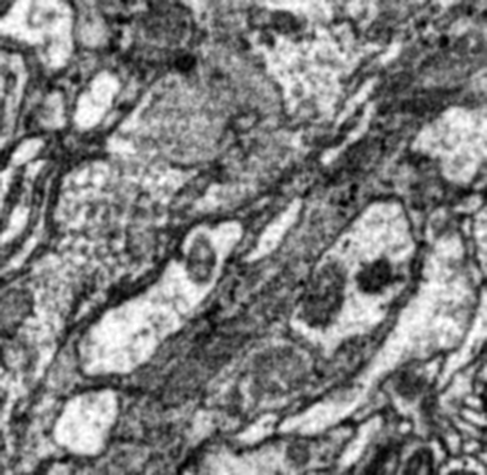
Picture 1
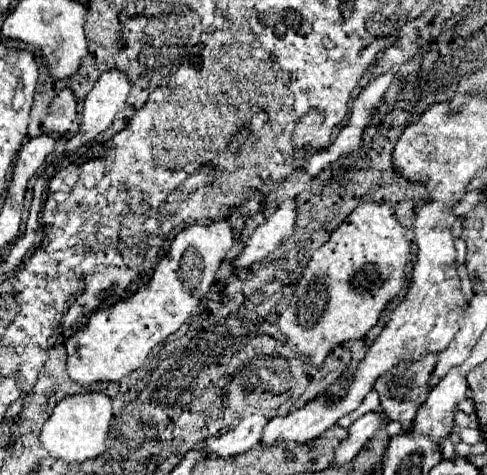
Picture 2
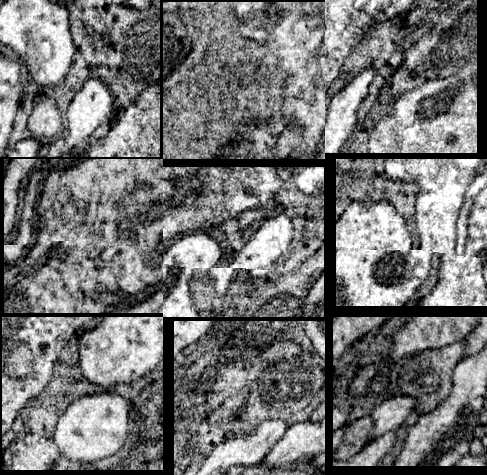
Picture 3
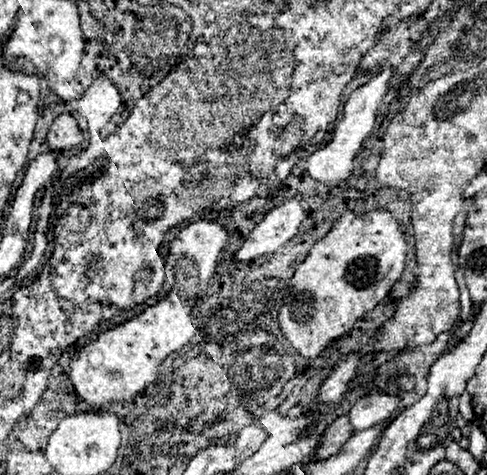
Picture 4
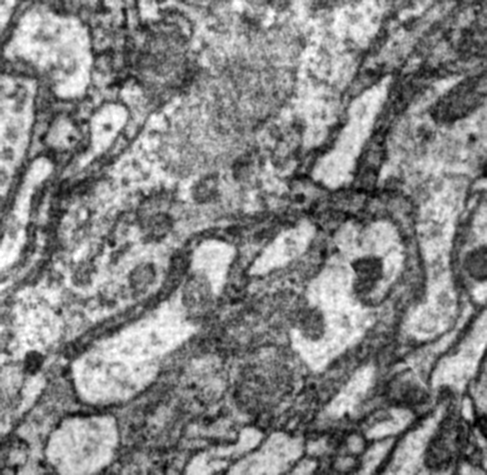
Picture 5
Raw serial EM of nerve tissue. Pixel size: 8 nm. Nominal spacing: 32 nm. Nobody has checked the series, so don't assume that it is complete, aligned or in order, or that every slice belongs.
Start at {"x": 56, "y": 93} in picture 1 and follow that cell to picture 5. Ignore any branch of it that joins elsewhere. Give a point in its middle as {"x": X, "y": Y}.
{"x": 64, "y": 137}

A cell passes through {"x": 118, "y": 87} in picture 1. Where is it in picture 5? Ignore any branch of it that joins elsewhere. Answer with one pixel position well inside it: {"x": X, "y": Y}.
{"x": 107, "y": 124}

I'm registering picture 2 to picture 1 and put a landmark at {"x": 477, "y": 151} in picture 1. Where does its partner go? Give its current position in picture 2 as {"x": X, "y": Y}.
{"x": 467, "y": 153}

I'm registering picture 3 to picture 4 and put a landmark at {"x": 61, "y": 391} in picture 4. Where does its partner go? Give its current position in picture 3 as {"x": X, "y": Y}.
{"x": 70, "y": 376}

